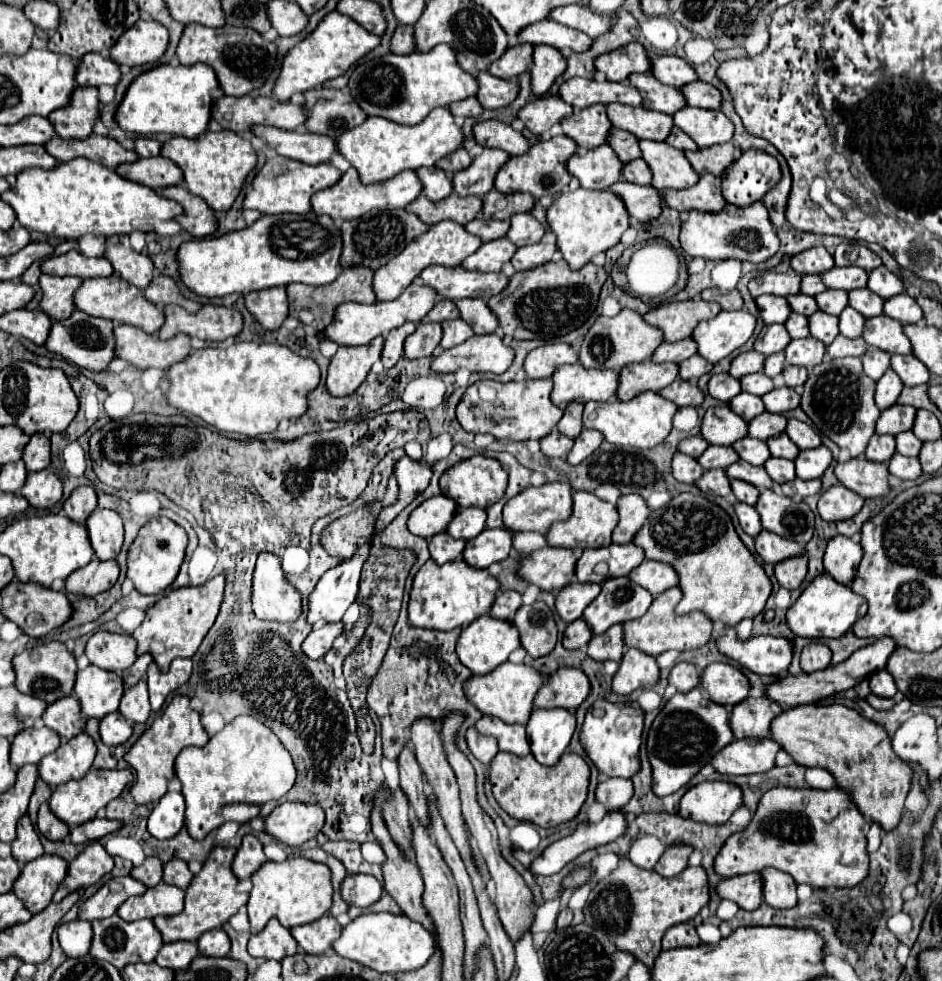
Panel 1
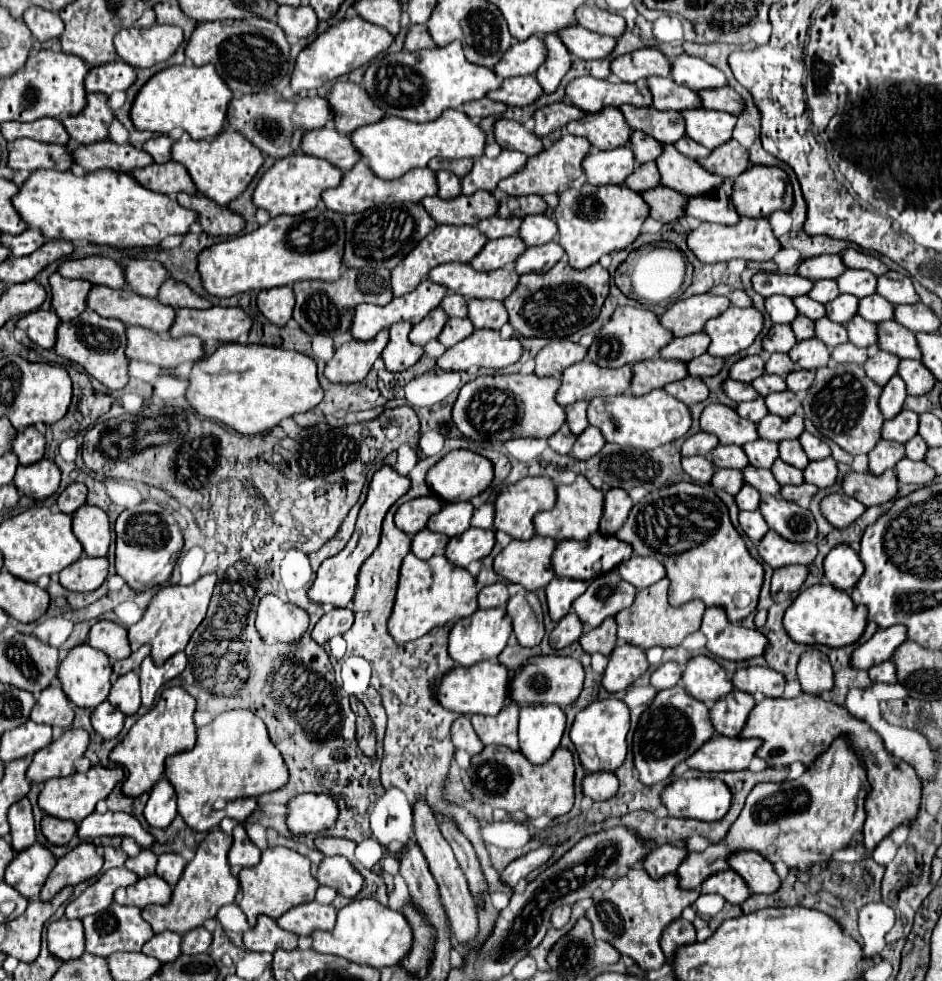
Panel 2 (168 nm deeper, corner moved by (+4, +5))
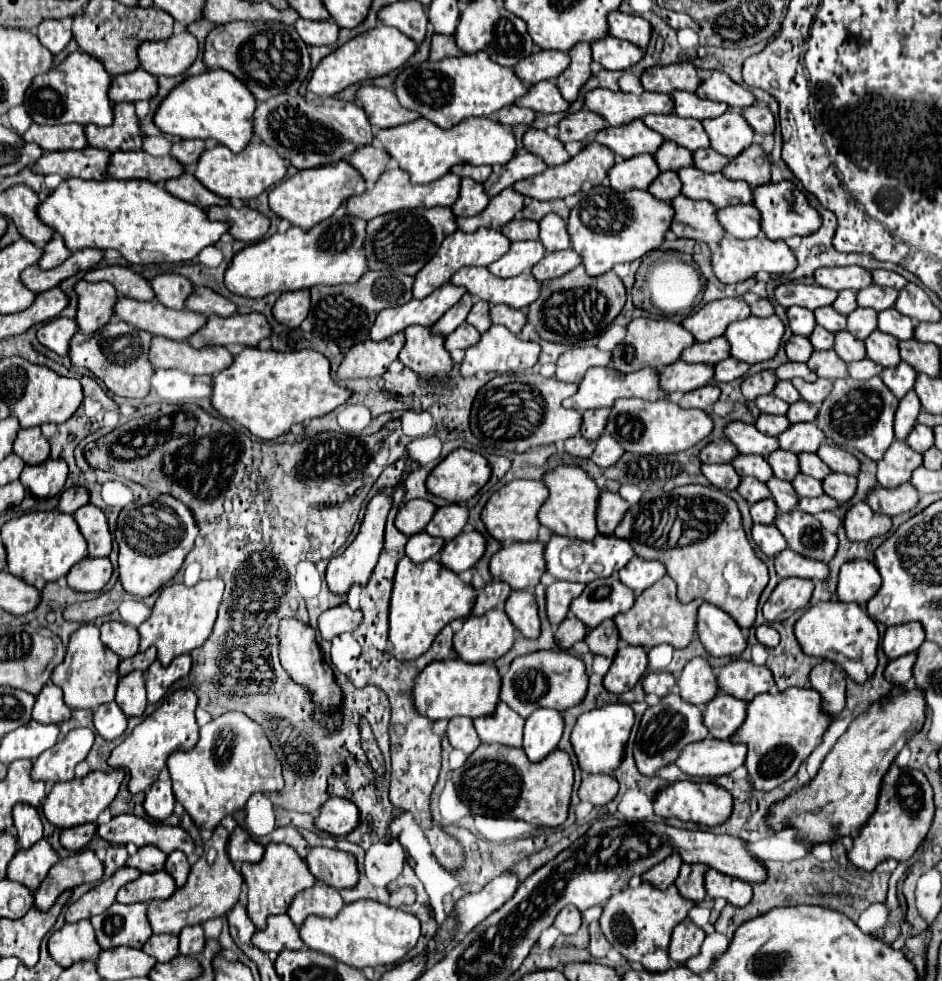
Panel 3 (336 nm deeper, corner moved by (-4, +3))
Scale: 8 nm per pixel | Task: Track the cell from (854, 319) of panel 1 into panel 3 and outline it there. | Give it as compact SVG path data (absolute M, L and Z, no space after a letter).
M873 331L867 341L867 357L873 359L875 363L883 365L883 367L895 367L901 357L899 357L899 341L895 341L891 335L881 333L881 331Z

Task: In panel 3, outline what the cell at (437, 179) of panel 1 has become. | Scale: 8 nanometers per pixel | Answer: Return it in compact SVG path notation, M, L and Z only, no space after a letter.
M465 177L461 181L461 193L459 193L459 201L453 205L453 213L457 217L479 215L489 205L489 199L491 197L483 191L481 183Z

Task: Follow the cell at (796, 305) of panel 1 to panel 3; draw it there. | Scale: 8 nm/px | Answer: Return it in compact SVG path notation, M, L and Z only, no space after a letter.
M821 307L815 311L815 319L821 327L825 327L831 333L839 333L847 329L847 317L837 313L833 307Z

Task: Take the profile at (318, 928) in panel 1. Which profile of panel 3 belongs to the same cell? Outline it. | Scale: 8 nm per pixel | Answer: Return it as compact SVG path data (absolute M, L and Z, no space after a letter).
M315 883L311 889L301 891L293 899L287 915L299 927L309 915L333 919L341 911L341 907L343 907L343 899L337 889L327 887L325 883Z

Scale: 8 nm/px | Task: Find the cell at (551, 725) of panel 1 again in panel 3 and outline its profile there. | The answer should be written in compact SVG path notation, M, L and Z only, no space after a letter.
M537 709L527 717L523 731L523 751L529 761L545 759L563 735L563 717L555 709Z

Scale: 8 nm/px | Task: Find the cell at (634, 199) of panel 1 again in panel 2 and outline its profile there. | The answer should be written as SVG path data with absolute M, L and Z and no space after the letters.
M657 185L655 189L647 189L639 195L649 205L649 217L653 217L661 223L671 223L683 215L687 197L683 197L681 193L675 193L663 185Z

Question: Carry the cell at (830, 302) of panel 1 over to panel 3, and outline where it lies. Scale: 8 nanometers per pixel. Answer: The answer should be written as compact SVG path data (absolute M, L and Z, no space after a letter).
M857 309L851 315L847 315L847 331L855 335L857 339L867 339L871 331L877 329L877 313L871 309Z

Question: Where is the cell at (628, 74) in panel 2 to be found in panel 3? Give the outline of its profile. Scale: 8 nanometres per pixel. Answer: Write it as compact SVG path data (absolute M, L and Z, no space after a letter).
M683 61L683 63L647 69L641 77L641 83L647 91L655 91L655 93L673 93L673 91L695 93L701 79L697 75L697 69L691 63Z

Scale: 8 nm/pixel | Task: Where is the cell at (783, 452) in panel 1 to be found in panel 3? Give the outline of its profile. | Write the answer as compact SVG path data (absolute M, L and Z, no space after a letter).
M813 453L799 455L799 465L801 465L801 471L805 475L811 475L811 477L815 477L819 481L823 481L827 475L831 475L831 469Z

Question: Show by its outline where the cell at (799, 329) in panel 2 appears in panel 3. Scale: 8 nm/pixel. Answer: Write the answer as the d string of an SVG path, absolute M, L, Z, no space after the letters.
M819 325L815 327L815 331L809 339L811 339L815 351L827 351L827 349L833 349L833 345L835 345L835 335L829 333L827 329L819 327Z

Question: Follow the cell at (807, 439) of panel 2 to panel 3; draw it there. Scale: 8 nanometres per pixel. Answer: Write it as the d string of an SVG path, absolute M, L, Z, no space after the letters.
M823 445L817 455L821 457L821 461L825 461L829 465L831 471L835 473L845 473L845 475L853 475L857 477L861 471L861 463L855 455L851 455L849 451L843 451L837 445Z

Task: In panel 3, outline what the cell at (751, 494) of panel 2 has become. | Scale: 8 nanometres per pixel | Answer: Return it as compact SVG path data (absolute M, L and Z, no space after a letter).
M765 499L765 501L759 501L759 503L751 505L753 523L771 525L775 521L775 515L777 515L777 507L775 507L775 501L773 499Z

